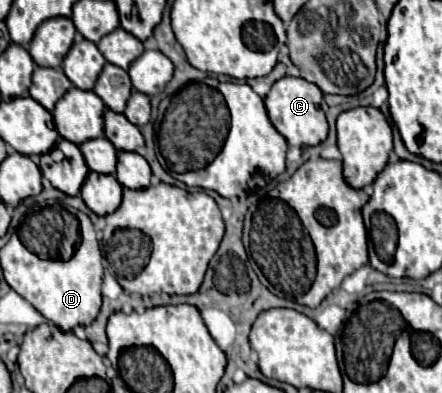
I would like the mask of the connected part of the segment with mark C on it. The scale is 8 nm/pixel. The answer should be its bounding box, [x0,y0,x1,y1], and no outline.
[264,76,328,146]

